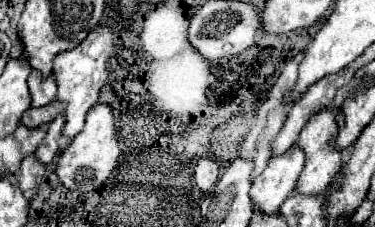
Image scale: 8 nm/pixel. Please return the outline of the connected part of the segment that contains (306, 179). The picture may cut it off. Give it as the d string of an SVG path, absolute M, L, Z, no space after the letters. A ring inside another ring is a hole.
M324 108L322 112L314 114L306 126L302 128L298 140L296 140L296 148L300 148L304 154L306 154L306 164L304 164L304 170L296 182L296 188L294 192L296 194L306 194L306 196L312 196L312 194L318 194L318 192L324 192L324 188L332 182L334 178L334 172L338 172L338 164L342 164L342 152L334 152L330 148L330 140L334 136L334 132L338 132L338 124L334 124L334 116L328 108Z

